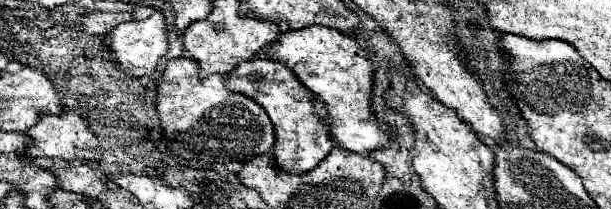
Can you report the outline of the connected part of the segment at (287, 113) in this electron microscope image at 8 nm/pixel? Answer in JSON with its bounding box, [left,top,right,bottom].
[227,60,333,172]

